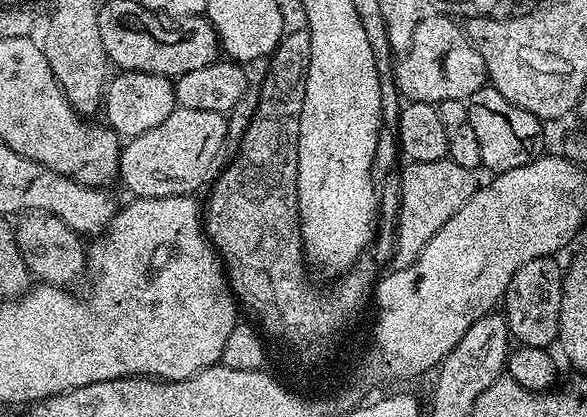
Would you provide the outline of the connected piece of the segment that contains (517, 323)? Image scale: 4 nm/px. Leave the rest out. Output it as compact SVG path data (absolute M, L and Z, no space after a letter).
M553 256L527 260L527 264L523 264L515 276L511 276L511 284L507 284L505 289L503 313L514 343L549 348L552 342L554 345L558 341L563 300L563 266L557 260Z

